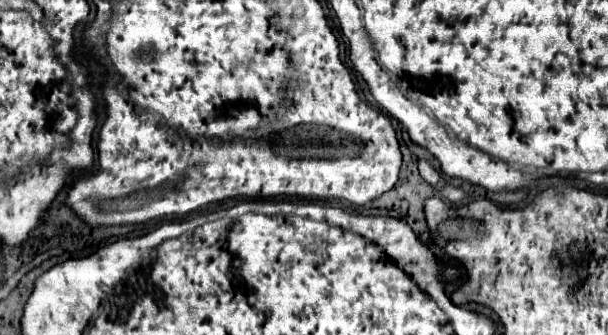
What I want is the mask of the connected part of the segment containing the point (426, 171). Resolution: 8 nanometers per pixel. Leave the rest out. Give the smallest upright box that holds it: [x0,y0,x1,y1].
[418,159,440,187]

